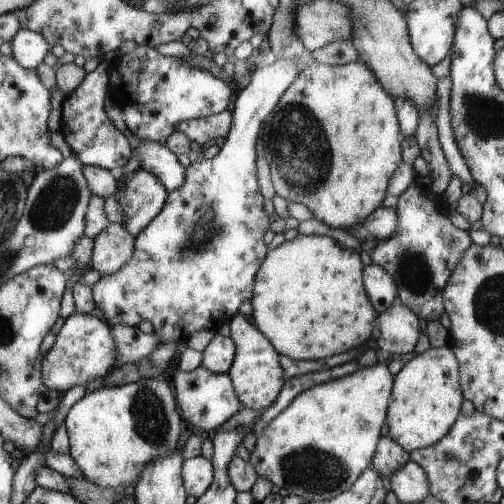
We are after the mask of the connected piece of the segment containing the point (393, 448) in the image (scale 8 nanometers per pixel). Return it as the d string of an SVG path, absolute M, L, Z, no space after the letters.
M384 435L382 441L379 441L378 452L372 461L372 469L380 471L380 476L392 478L392 474L396 474L398 470L402 470L404 466L411 461L411 454L404 450L399 442L396 442L391 435Z

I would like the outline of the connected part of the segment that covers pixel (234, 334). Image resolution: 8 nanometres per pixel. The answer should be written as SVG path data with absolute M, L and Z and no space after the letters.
M235 314L229 322L230 337L235 341L237 353L234 364L228 369L228 374L234 381L236 394L243 406L254 412L265 411L274 405L287 382L279 351L272 346L271 339L262 334L254 324L250 324L242 314Z

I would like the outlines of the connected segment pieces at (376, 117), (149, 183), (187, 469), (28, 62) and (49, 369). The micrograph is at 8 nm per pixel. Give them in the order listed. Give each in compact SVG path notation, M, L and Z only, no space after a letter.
M314 60L311 65L303 67L298 76L293 79L292 84L282 93L275 109L266 117L261 134L264 156L268 162L275 192L289 203L303 204L312 212L314 218L330 228L354 230L356 226L366 222L367 218L382 204L382 200L386 196L388 180L391 180L390 176L394 176L395 170L403 163L402 127L399 125L398 108L395 106L395 100L391 94L388 94L387 90L384 90L379 79L376 78L375 71L367 63L359 60L341 66L327 65Z
M141 167L130 175L122 172L116 180L114 197L124 212L121 225L135 237L166 208L170 192L161 179Z
M202 455L185 459L182 475L188 494L200 498L214 484L214 463Z
M21 28L8 50L20 62L20 66L36 70L51 48L51 42L43 34Z
M78 314L66 318L57 333L54 344L43 356L42 374L47 389L67 393L77 386L84 386L96 378L104 378L119 362L117 343L111 326L97 314Z

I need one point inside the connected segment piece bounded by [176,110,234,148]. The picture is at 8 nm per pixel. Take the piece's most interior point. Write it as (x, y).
(205, 131)

